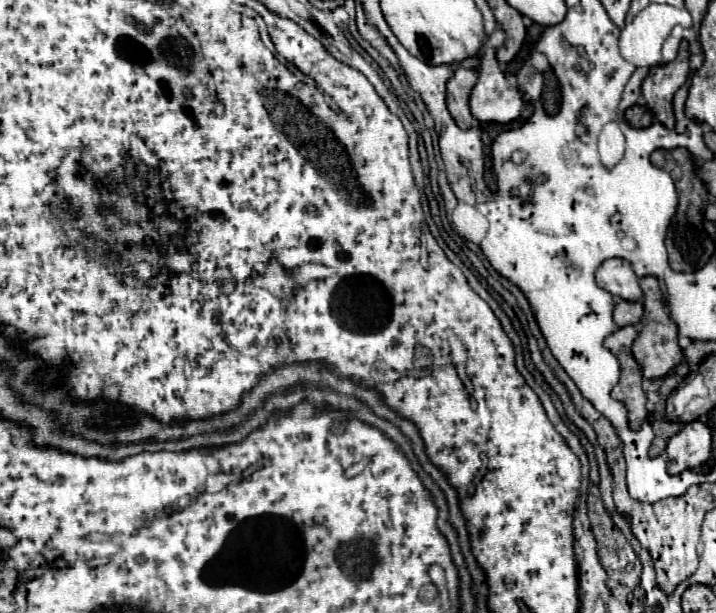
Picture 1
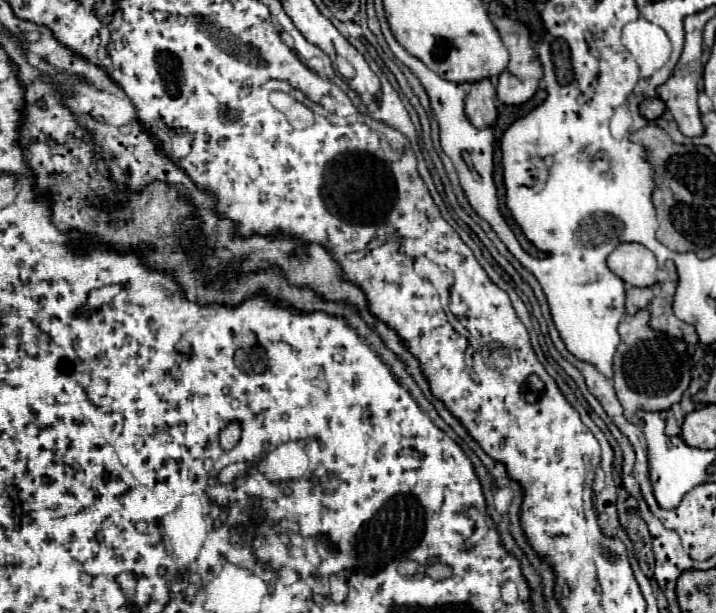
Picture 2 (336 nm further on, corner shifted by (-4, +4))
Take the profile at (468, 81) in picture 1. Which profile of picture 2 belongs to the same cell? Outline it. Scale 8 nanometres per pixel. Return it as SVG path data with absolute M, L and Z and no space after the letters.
M490 79L472 83L470 93L466 97L466 117L478 129L490 127L496 121L496 117L498 117L496 89Z

